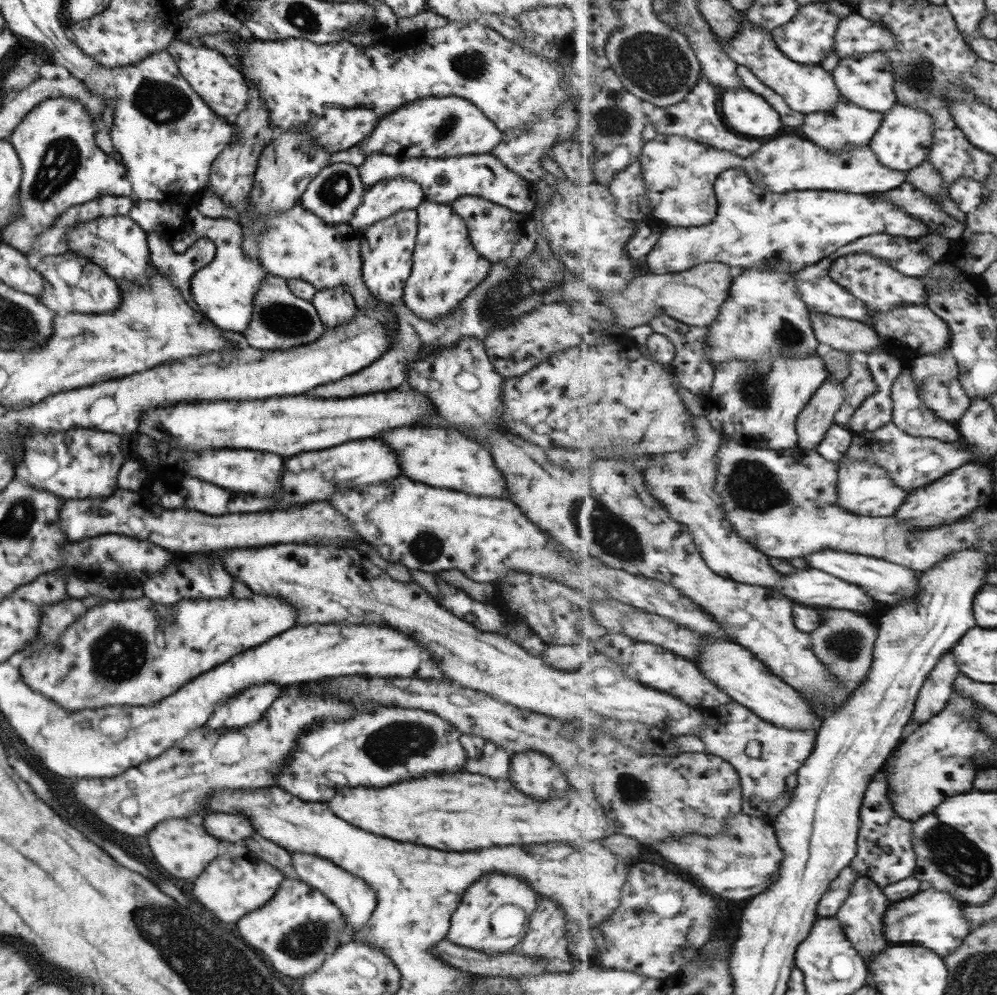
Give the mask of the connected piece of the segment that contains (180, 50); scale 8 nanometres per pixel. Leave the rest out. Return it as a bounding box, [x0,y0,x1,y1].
[164,39,248,119]

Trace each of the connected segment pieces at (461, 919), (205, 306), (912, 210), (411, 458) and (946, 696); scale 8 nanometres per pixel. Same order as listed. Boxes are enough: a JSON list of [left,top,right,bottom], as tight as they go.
[[445,873,538,955],[126,200,267,333],[872,181,967,241],[377,428,503,496],[914,650,961,725]]

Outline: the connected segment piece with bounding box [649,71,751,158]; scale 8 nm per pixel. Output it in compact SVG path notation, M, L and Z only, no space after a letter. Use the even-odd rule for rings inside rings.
M702 71L696 88L688 94L683 102L672 104L671 106L656 106L649 114L649 122L653 123L661 134L676 134L686 136L700 143L705 143L721 150L729 150L737 156L747 158L751 152L747 152L747 138L741 138L737 134L733 134L727 124L723 124L723 118L719 114L719 104L721 104L720 85L713 83L706 77Z

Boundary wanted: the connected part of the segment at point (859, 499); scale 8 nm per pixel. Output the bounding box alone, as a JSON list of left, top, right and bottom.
[837,458,909,516]

